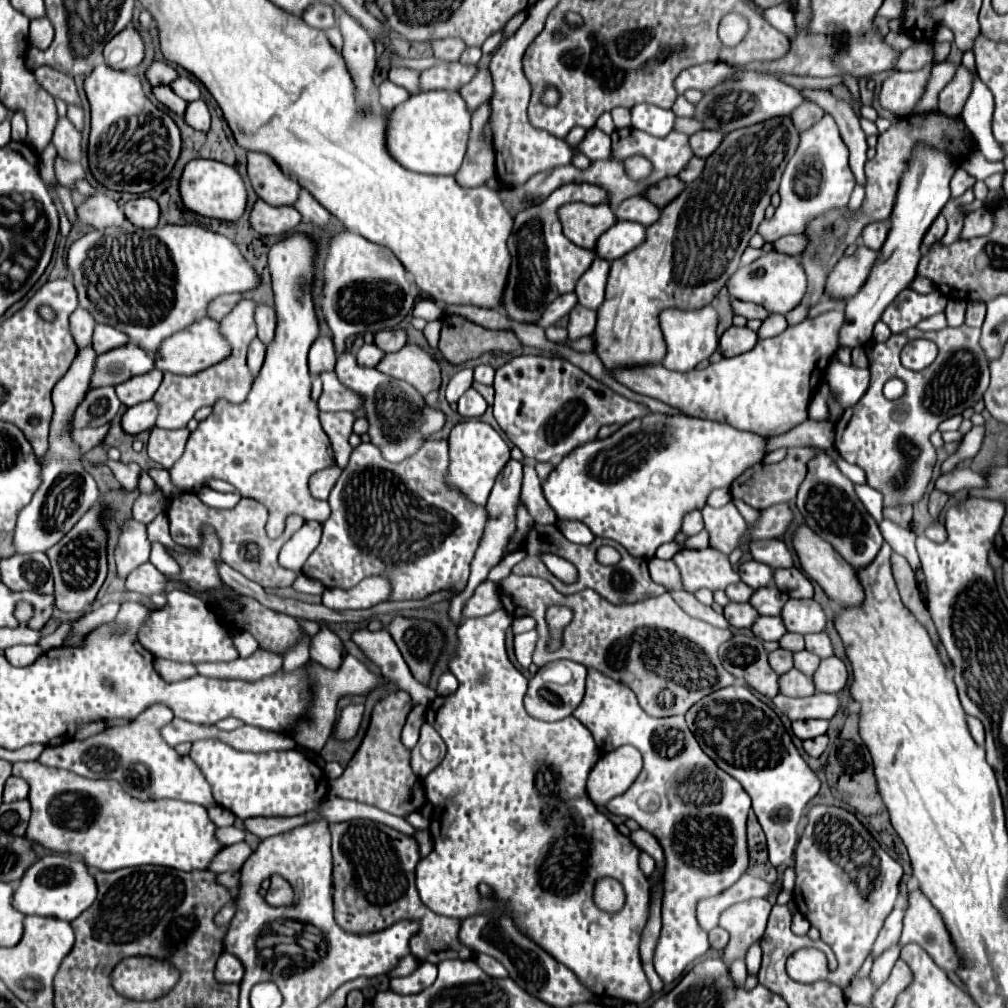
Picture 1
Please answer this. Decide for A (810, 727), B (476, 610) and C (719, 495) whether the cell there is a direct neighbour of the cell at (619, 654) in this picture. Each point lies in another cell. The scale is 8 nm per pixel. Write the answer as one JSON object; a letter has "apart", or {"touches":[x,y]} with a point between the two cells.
{"A":"apart","B":{"touches":[500,596]},"C":"apart"}

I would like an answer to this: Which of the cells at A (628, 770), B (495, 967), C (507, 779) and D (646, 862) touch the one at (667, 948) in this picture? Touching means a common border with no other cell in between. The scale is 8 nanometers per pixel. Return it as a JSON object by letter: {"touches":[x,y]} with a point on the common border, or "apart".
{"A":{"touches":[638,773]},"B":"apart","C":{"touches":[589,731]},"D":{"touches":[650,856]}}

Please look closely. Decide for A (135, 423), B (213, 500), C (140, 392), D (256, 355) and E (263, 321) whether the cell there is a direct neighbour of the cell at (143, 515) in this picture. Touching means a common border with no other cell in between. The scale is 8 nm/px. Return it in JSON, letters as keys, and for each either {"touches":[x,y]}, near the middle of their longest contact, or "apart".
{"A":"apart","B":"apart","C":"apart","D":"apart","E":"apart"}

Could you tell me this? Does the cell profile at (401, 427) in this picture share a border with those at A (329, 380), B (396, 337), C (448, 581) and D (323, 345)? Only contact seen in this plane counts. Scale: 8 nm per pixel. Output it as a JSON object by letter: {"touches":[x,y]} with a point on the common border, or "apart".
{"A":{"touches":[350,388]},"B":"apart","C":{"touches":[398,461]},"D":{"touches":[335,363]}}

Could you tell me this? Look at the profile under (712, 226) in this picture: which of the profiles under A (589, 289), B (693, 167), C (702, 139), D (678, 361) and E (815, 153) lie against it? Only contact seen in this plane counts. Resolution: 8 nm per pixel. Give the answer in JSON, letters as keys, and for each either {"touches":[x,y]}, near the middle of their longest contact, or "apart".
{"A":{"touches":[605,286]},"B":{"touches":[700,174]},"C":{"touches":[717,148]},"D":{"touches":[660,325]},"E":{"touches":[788,161]}}

